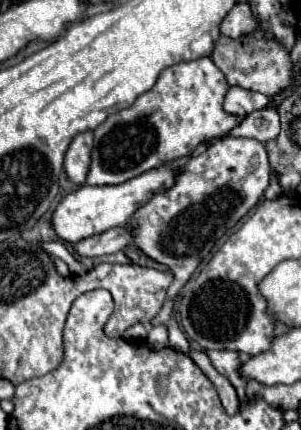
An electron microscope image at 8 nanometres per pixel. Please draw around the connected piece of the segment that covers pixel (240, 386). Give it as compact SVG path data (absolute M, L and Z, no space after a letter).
M206 350L212 366L222 374L226 376L234 388L236 388L237 395L241 401L245 399L246 392L246 380L240 378L238 374L238 366L240 366L240 360L238 360L238 354L232 352L232 350Z

